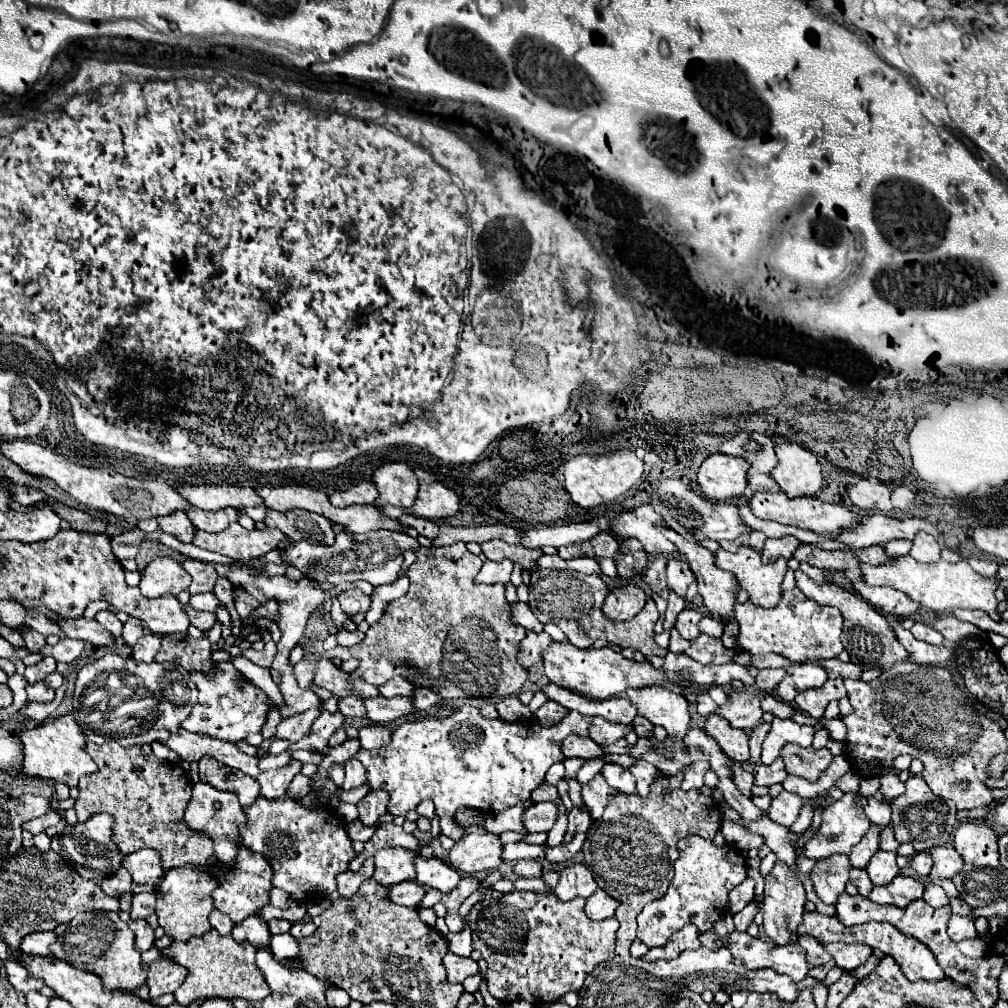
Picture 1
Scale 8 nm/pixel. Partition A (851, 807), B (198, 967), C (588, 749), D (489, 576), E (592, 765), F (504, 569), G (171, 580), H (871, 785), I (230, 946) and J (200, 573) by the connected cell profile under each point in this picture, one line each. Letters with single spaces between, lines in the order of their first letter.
A
B I
C
D F
E
G
H
J

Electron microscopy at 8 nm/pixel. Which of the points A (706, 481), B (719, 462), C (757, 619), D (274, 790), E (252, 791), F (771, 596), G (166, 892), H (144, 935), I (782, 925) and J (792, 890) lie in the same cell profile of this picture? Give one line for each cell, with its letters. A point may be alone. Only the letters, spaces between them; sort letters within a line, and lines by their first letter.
A B
C
D
E
F
G
H
I J

